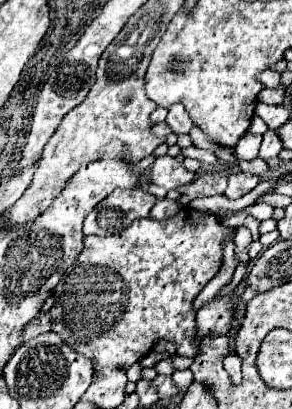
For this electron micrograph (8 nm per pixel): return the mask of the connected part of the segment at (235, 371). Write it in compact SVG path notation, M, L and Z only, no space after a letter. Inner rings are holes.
M237 355L225 357L225 369L227 369L233 385L239 385L241 383L241 359Z

